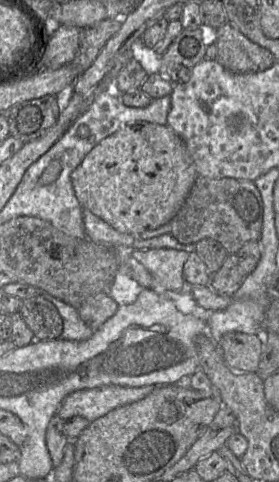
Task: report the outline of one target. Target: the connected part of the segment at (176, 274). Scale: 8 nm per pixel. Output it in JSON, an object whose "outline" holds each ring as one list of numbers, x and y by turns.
{"outline":[[132,248,129,252,152,274,154,286,181,290,188,284,183,277,183,267,190,252,173,248]]}

